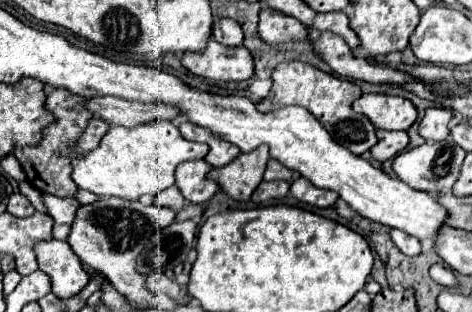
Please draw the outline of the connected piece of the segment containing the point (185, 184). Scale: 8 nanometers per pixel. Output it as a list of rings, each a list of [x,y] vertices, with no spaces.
[[[192,160],[192,162],[178,164],[176,186],[180,188],[182,196],[188,202],[194,202],[194,204],[208,202],[220,190],[220,186],[214,180],[206,178],[210,170],[212,166],[208,166],[204,160]]]

